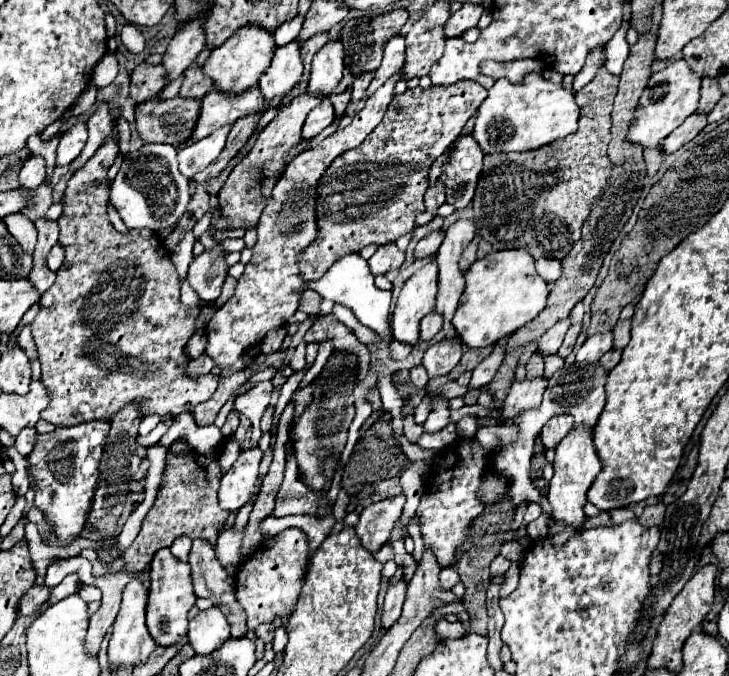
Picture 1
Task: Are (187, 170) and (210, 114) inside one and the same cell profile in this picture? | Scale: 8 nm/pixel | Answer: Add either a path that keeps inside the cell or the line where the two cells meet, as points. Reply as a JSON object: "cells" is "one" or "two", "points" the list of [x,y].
{"cells":"two","points":[[178,148],[185,148],[191,146],[193,143],[201,141],[201,139],[205,139],[205,137],[212,135],[217,129],[229,125]]}

